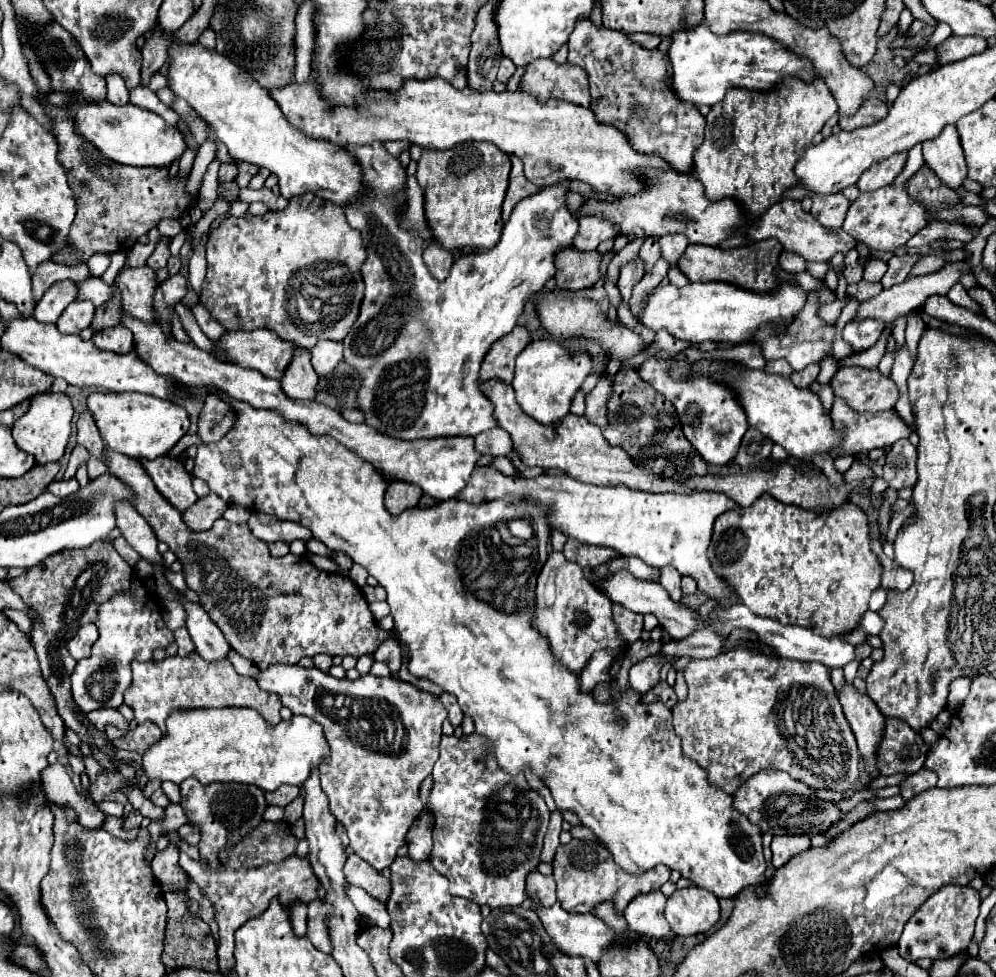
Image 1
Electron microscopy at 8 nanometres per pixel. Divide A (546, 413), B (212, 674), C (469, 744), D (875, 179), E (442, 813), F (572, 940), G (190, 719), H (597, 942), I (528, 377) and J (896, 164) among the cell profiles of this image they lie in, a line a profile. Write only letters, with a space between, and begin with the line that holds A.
A I
B
C E
D J
F H
G

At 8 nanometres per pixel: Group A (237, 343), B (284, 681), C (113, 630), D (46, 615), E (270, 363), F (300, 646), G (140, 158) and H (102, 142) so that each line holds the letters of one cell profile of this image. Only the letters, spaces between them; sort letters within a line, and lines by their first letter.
A E
B
C
D
F
G H

